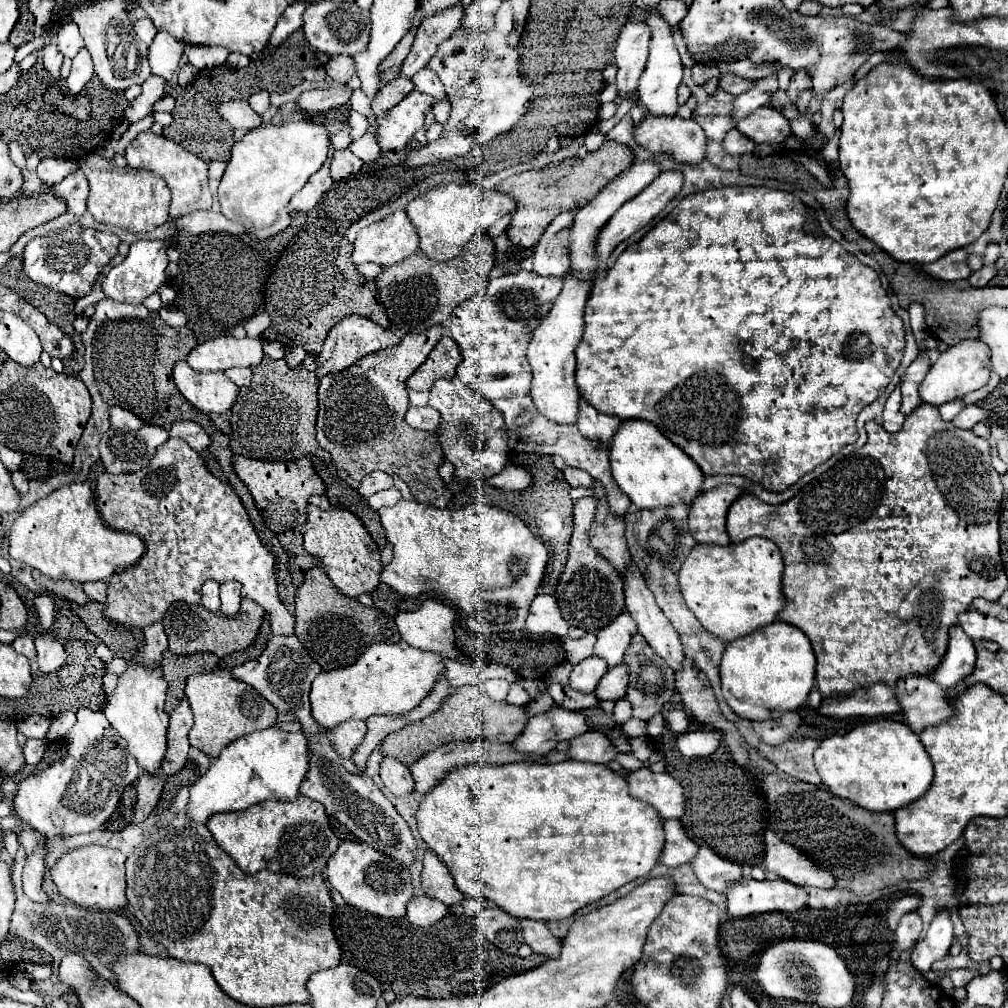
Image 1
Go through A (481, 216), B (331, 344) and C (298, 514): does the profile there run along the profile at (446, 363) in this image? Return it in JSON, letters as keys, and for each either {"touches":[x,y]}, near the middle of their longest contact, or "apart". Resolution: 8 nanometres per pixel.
{"A":"apart","B":"apart","C":"apart"}

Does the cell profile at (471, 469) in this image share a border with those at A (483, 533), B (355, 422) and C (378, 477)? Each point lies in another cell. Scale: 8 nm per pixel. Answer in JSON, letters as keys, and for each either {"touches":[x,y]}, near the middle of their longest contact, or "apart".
{"A":"apart","B":{"touches":[441,446]},"C":"apart"}

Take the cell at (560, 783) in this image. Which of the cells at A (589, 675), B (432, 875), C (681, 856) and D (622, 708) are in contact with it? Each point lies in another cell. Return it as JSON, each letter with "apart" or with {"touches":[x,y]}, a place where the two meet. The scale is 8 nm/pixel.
{"A":"apart","B":{"touches":[447,869]},"C":{"touches":[664,838]},"D":"apart"}

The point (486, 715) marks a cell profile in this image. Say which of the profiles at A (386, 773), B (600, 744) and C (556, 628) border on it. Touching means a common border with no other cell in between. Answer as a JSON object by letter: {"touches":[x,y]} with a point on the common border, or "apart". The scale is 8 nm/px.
{"A":{"touches":[397,759]},"B":"apart","C":"apart"}

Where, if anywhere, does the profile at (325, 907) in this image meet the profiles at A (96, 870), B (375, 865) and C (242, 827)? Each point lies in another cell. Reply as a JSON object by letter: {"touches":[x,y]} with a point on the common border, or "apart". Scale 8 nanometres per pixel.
{"A":{"touches":[125,883]},"B":{"touches":[326,879]},"C":{"touches":[262,868]}}

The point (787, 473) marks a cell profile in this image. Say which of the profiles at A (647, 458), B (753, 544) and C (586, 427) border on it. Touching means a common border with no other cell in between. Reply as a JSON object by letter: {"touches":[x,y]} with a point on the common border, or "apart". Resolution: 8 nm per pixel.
{"A":{"touches":[669,440]},"B":"apart","C":{"touches":[599,410]}}

